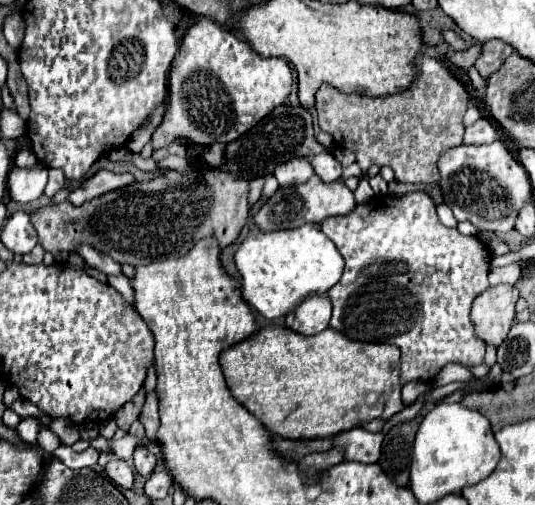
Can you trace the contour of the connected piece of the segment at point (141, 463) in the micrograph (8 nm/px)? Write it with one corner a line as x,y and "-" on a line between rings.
139,444
139,446
135,448
133,460
135,460
135,470
137,470
139,474
143,474
143,476
151,474
151,472
155,470
155,466
157,466
157,458
145,448
145,444

